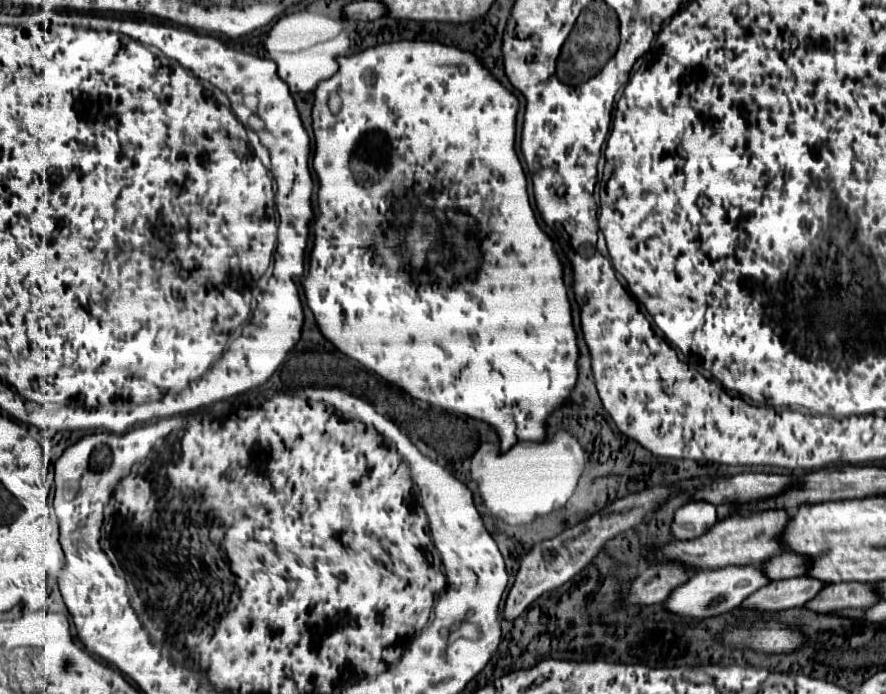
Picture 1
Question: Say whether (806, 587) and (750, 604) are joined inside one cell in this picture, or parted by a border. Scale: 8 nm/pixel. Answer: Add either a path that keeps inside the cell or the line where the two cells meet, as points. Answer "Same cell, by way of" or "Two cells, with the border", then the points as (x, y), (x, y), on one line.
Same cell, by way of (778, 593)

